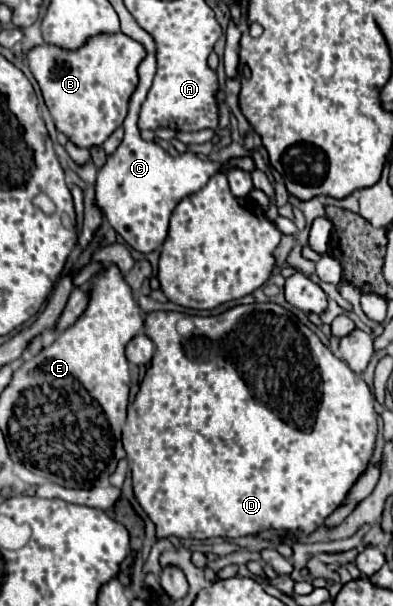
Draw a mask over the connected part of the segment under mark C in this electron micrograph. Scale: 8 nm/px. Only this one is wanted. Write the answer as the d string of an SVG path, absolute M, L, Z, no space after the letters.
M149 51L145 55L145 59L137 67L137 75L139 83L129 99L129 113L123 121L123 141L115 149L115 153L107 155L107 163L97 171L95 203L109 225L125 239L125 243L129 243L135 251L151 253L163 245L167 237L169 217L175 205L183 197L199 191L209 181L209 177L221 169L221 163L205 161L191 151L171 157L169 153L163 153L161 145L157 145L155 141L145 141L139 135L137 117L155 75L155 51Z

